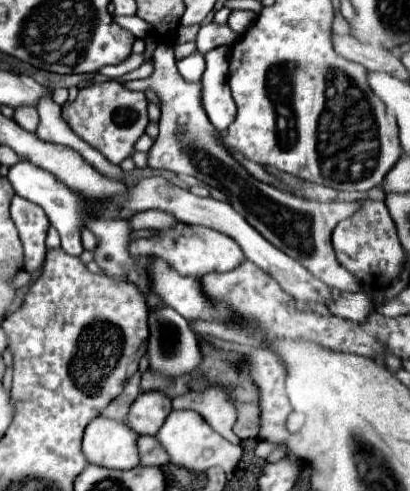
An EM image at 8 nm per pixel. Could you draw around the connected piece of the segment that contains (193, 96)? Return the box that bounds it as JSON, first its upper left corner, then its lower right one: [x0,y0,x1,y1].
[124,45,362,293]

